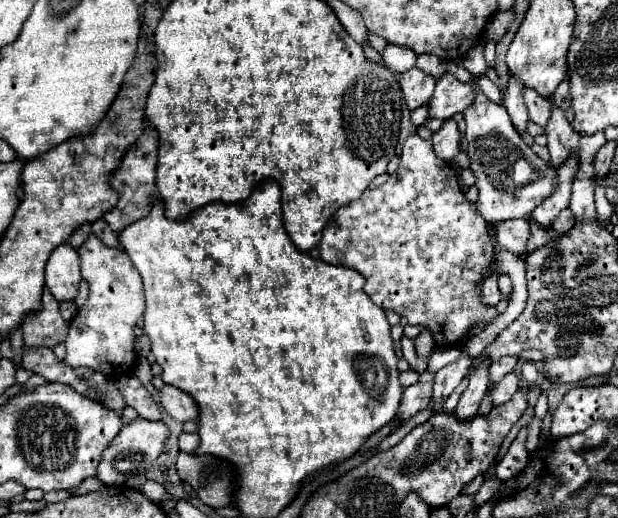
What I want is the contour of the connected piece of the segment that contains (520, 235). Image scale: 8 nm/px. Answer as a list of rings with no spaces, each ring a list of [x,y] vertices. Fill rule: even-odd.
[[[509,219],[497,225],[497,241],[517,257],[525,259],[527,251],[527,239],[529,239],[529,219]]]

